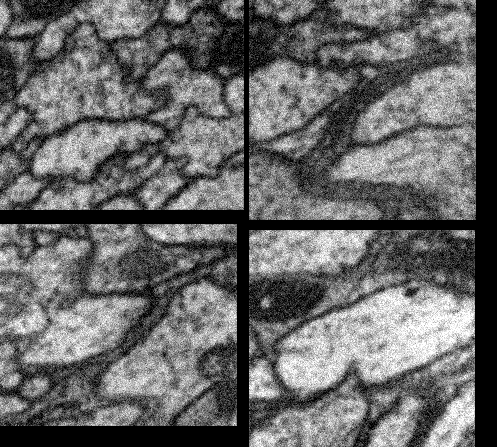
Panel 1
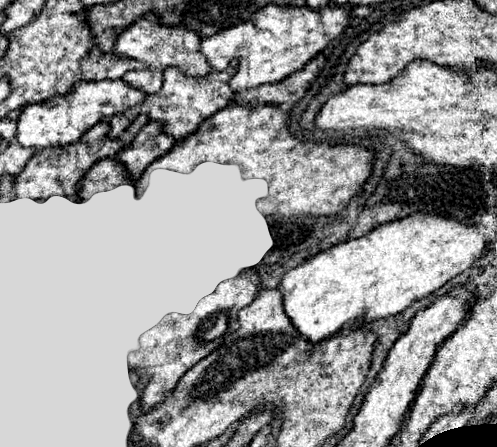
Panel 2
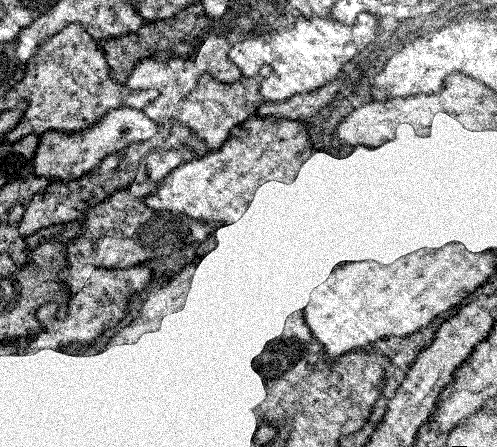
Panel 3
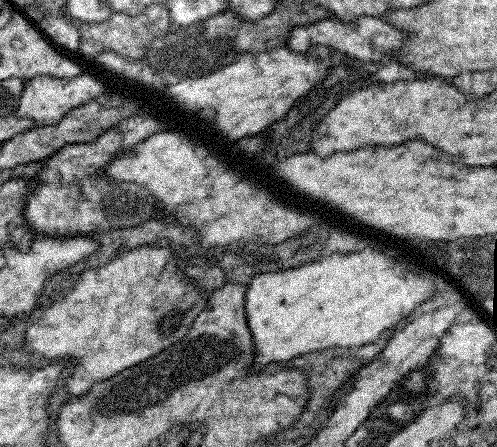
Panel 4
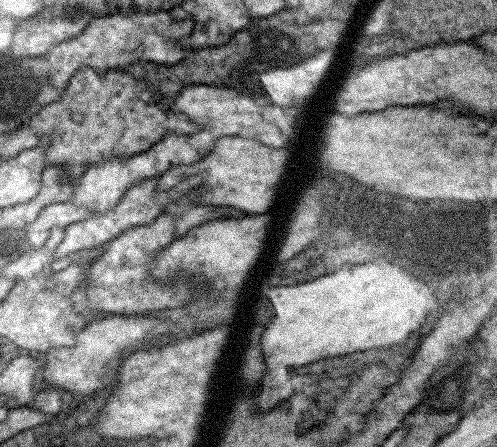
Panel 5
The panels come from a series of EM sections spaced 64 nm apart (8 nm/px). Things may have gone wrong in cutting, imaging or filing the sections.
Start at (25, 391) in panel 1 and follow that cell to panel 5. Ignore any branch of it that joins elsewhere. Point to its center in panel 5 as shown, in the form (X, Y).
(48, 402)

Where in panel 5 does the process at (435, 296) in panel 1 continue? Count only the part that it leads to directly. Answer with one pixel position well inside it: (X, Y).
(358, 309)

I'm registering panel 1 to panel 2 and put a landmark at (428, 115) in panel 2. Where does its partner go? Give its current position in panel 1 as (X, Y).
(423, 180)

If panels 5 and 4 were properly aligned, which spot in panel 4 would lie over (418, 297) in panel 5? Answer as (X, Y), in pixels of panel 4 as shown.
(395, 294)

